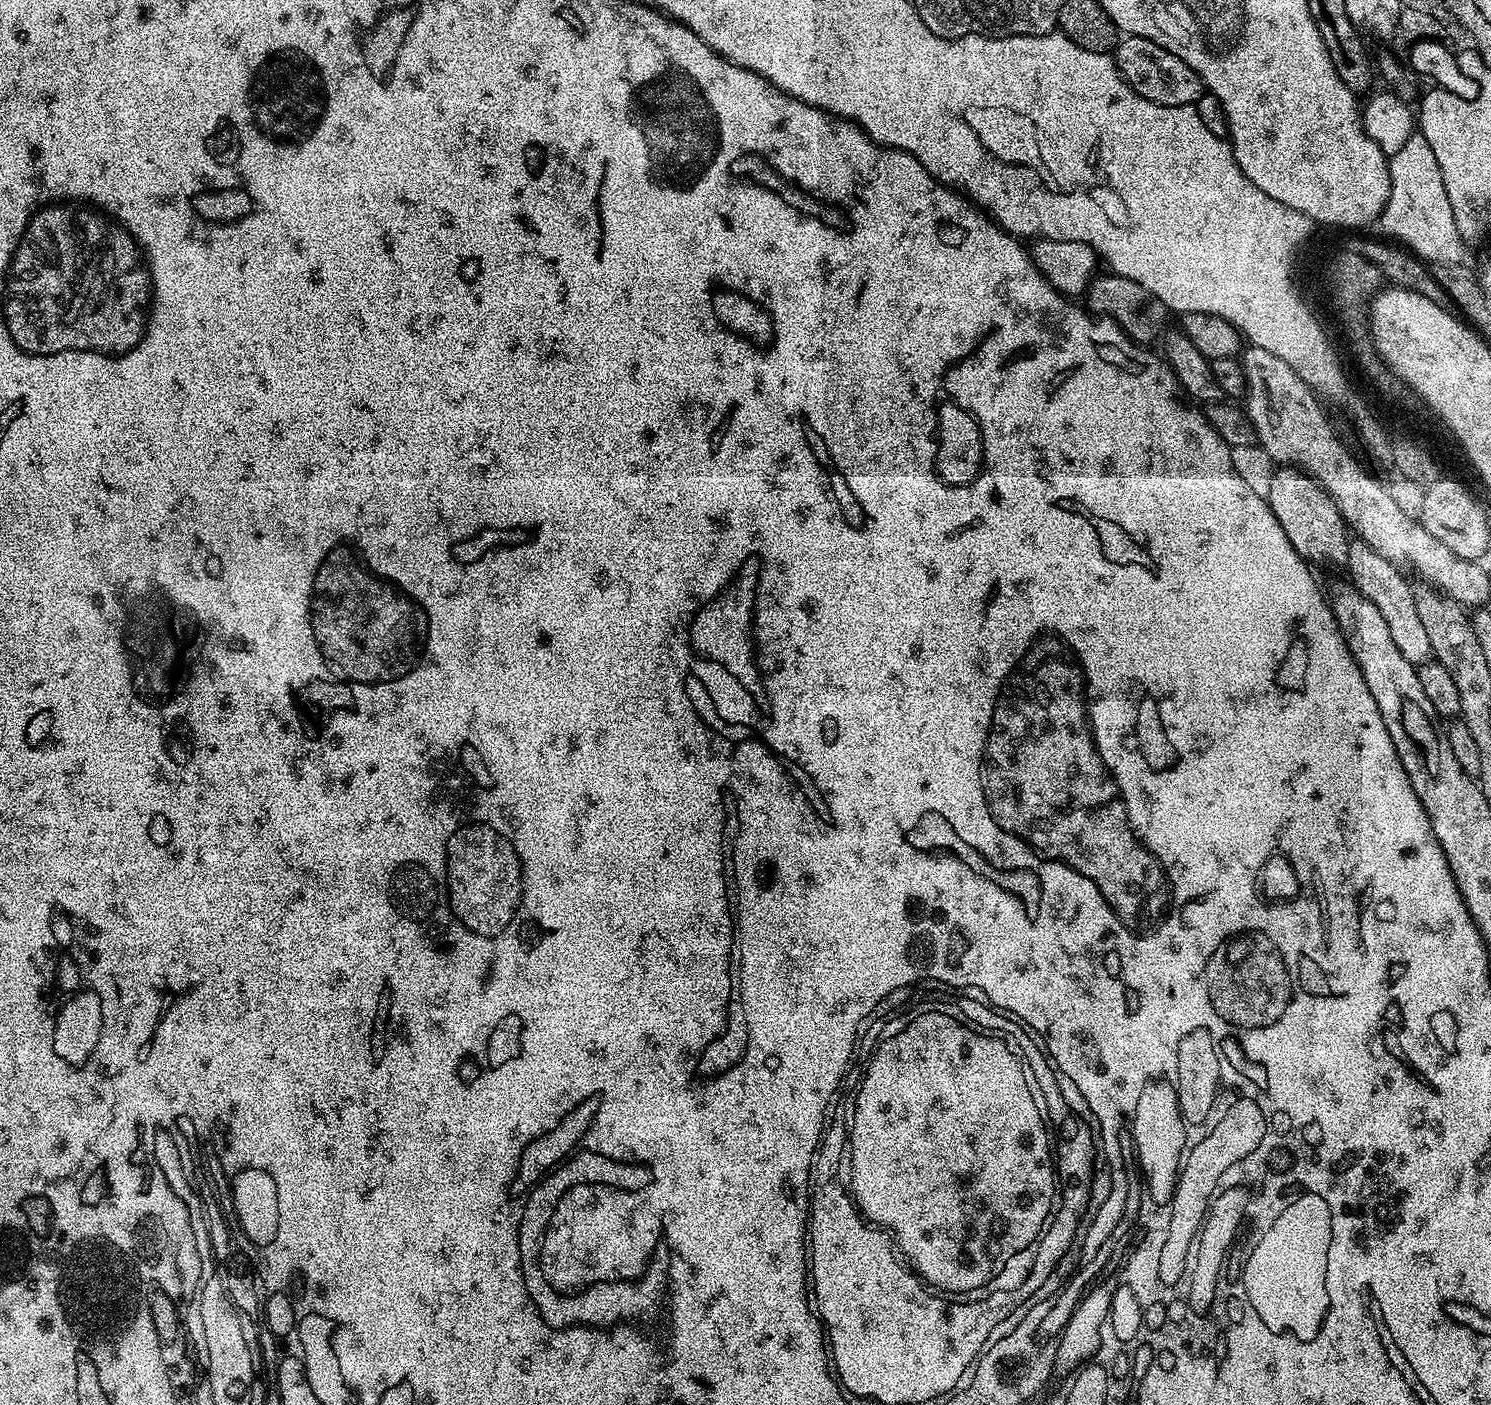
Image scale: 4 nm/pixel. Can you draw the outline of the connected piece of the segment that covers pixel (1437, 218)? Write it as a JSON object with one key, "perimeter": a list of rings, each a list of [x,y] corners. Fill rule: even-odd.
{"perimeter":[[[1416,132],[1400,151],[1389,157],[1389,174],[1390,198],[1378,221],[1379,227],[1382,226],[1385,231],[1383,233],[1427,263],[1463,261],[1466,242],[1450,207],[1438,158],[1434,150],[1430,150],[1430,144],[1423,135]]]}

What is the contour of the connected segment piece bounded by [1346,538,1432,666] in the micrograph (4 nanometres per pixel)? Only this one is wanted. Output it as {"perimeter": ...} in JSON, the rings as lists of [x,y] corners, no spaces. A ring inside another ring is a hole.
{"perimeter":[[[1353,539],[1348,545],[1348,563],[1346,571],[1349,572],[1351,583],[1378,610],[1390,629],[1390,638],[1402,650],[1402,658],[1406,658],[1414,665],[1425,663],[1432,656],[1430,637],[1426,634],[1426,626],[1422,626],[1422,618],[1418,618],[1418,606],[1412,593],[1413,585],[1408,584],[1409,577],[1397,565],[1391,564],[1382,554],[1375,552],[1365,540]]]}

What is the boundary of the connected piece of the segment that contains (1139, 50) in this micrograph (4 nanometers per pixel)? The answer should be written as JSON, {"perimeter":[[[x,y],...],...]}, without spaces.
{"perimeter":[[[1125,35],[1114,49],[1114,59],[1118,70],[1124,75],[1124,81],[1150,102],[1181,108],[1187,104],[1195,105],[1205,95],[1204,84],[1186,61],[1158,46],[1158,42],[1150,42],[1150,38]]]}

